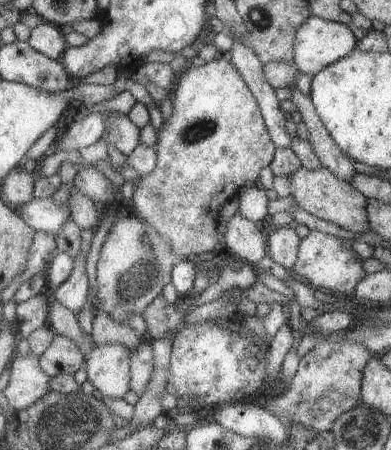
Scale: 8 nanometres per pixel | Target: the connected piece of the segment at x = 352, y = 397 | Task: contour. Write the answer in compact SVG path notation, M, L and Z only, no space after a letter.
M318 341L304 351L299 366L287 389L273 399L266 399L263 408L281 422L296 421L316 431L330 431L341 413L360 403L361 373L365 363L375 356L361 343Z

